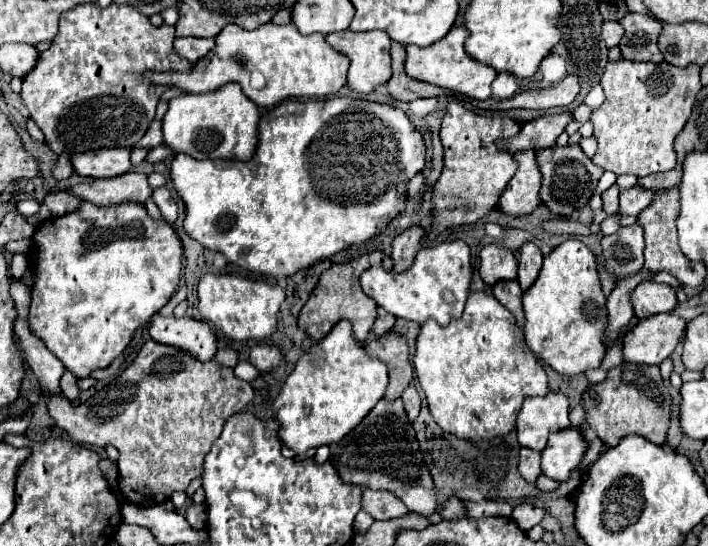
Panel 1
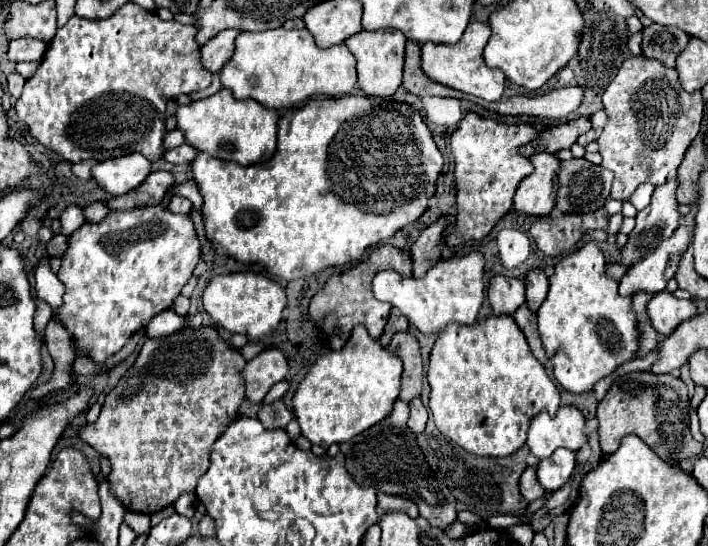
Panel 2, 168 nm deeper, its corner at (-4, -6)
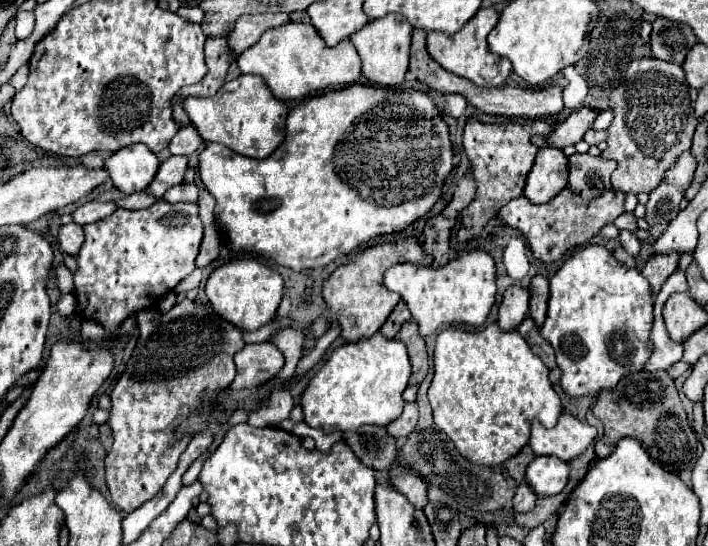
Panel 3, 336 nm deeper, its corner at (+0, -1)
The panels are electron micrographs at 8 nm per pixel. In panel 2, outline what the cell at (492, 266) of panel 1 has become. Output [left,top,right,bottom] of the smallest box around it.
[487,275,525,315]

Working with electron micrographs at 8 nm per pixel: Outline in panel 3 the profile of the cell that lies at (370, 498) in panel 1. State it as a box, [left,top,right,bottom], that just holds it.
[391,472,427,510]

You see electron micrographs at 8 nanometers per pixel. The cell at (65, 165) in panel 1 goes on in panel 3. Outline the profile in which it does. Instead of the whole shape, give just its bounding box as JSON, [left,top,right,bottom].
[81,152,111,168]

